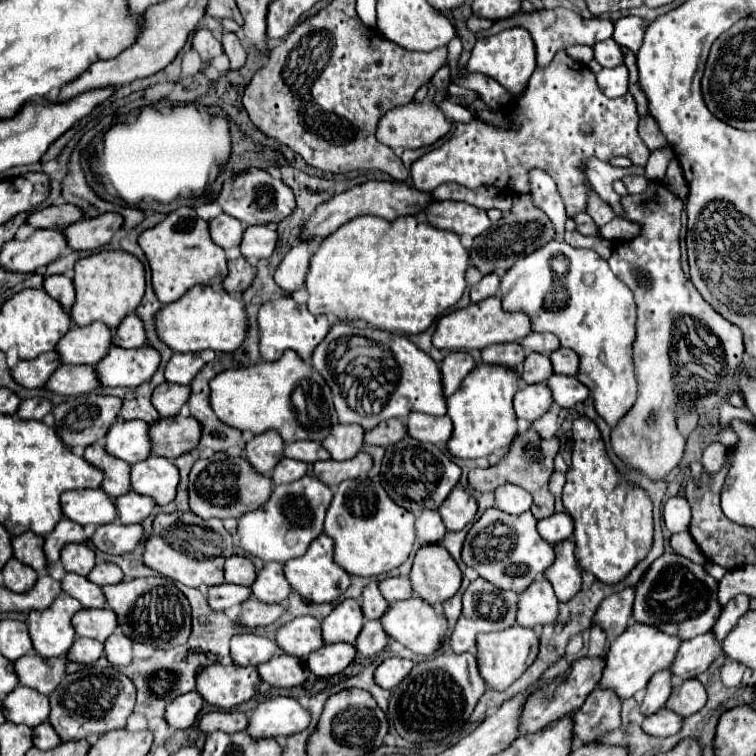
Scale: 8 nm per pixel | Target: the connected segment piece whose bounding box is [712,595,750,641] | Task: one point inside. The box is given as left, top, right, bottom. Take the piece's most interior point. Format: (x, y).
(739, 605)

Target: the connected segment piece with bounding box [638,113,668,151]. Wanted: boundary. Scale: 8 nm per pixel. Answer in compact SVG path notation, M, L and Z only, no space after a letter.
M646 113L646 115L640 119L638 133L640 133L642 141L646 143L646 147L648 147L650 151L654 151L654 149L658 149L658 147L668 145L666 137L662 137L662 131L658 129L658 123L654 121L654 117L652 117L650 113Z

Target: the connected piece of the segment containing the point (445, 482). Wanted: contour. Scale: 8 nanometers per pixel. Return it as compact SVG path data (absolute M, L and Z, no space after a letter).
M406 435L396 445L386 447L386 455L382 461L382 487L398 505L418 515L422 509L438 509L450 491L458 485L460 467L450 459L450 455L436 445L426 445L416 441L414 437Z

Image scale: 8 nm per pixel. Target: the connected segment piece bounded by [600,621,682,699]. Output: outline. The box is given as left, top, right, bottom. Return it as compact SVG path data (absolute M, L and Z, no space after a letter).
M632 621L626 627L626 631L618 639L612 641L612 645L606 653L606 667L604 667L600 687L616 689L620 699L632 697L638 689L648 685L650 677L656 671L662 671L662 669L672 665L680 643L682 643L680 637L674 637L674 635L668 635L668 633L660 631L656 625L646 625L646 623Z

